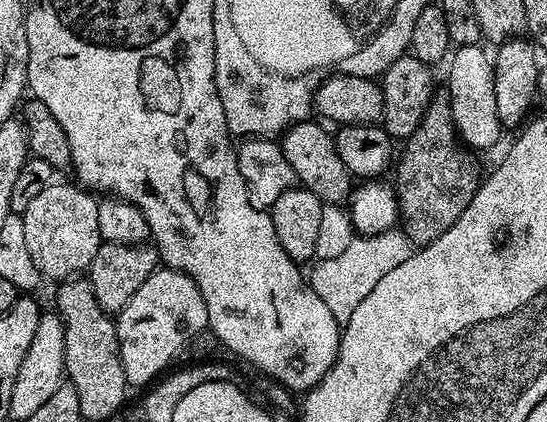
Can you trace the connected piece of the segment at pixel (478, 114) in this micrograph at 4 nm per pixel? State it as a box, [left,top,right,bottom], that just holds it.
[451,44,501,150]

